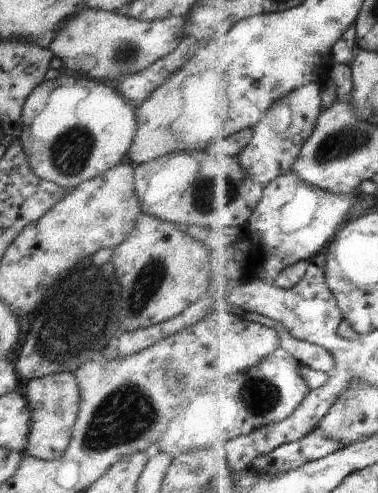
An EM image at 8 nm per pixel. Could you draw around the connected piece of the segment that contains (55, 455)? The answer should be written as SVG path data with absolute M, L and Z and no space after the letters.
M58 372L40 379L31 379L25 388L24 397L31 415L30 431L24 453L44 461L59 460L69 446L78 417L80 388L75 377L70 372Z

